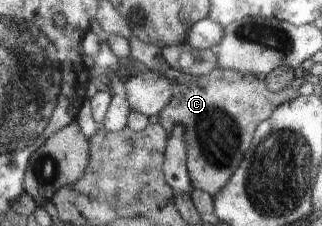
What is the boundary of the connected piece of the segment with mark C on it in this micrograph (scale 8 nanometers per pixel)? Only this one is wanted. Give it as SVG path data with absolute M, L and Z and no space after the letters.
M135 34L130 38L131 57L148 65L151 70L163 70L174 84L174 100L160 114L169 132L182 126L187 138L187 174L193 189L201 189L212 197L222 192L249 152L254 133L285 101L299 96L295 89L271 91L264 79L252 74L215 67L207 76L197 77L173 68L165 60L158 44L145 42Z

